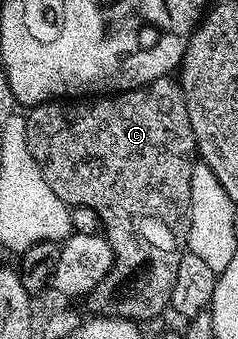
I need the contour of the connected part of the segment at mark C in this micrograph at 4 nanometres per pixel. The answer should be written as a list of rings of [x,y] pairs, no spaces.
[[[173,76],[161,77],[152,83],[142,85],[139,89],[127,89],[124,93],[102,95],[97,99],[78,99],[73,103],[47,103],[33,106],[25,114],[26,138],[28,139],[28,151],[32,159],[36,159],[36,167],[44,175],[48,187],[56,191],[56,195],[65,205],[92,207],[101,221],[106,242],[114,252],[114,265],[100,279],[100,283],[89,294],[88,301],[94,304],[93,312],[99,317],[122,317],[125,321],[143,323],[158,317],[162,312],[167,312],[170,296],[172,295],[172,283],[176,283],[176,267],[180,267],[180,259],[187,252],[190,225],[190,200],[192,199],[192,173],[196,164],[196,146],[192,135],[192,123],[188,119],[188,107],[184,103],[184,91],[181,84]]]

